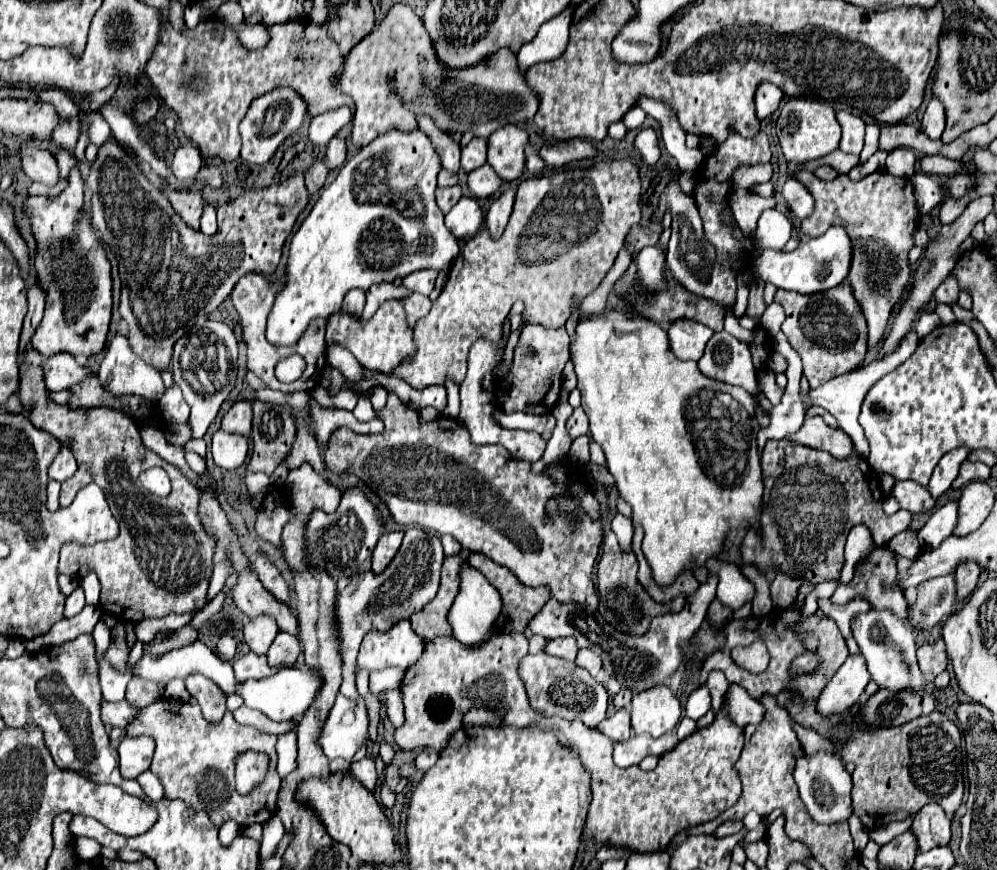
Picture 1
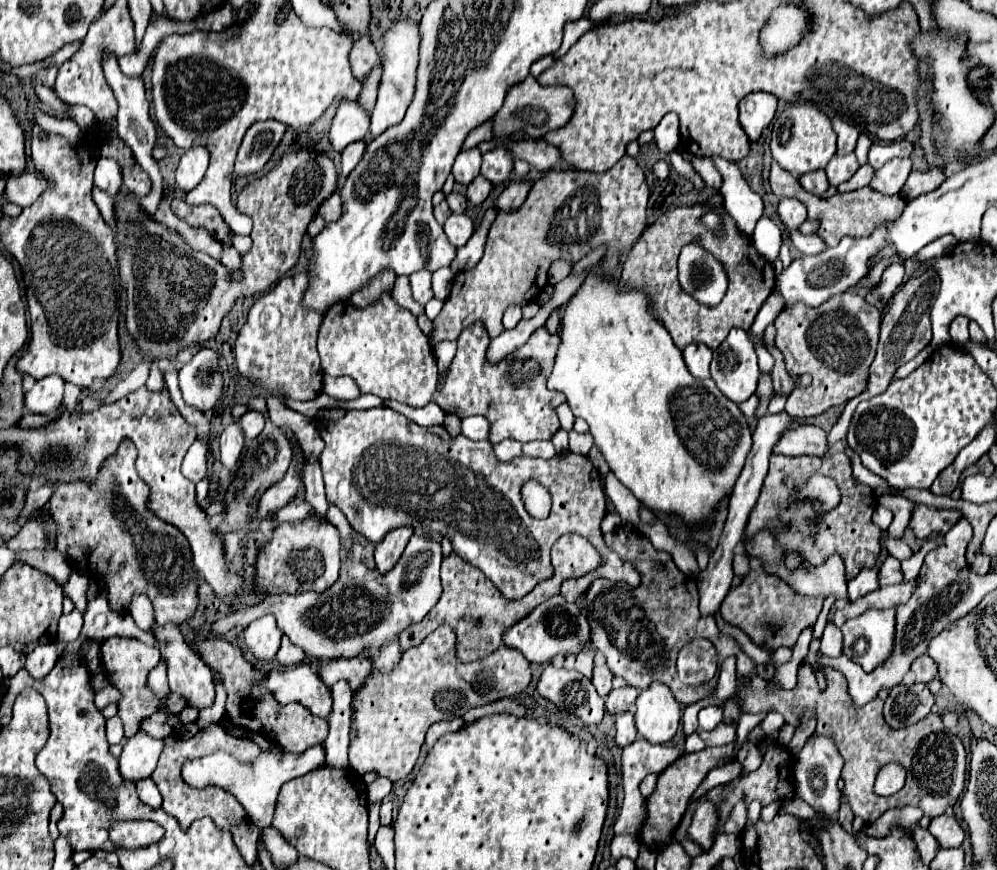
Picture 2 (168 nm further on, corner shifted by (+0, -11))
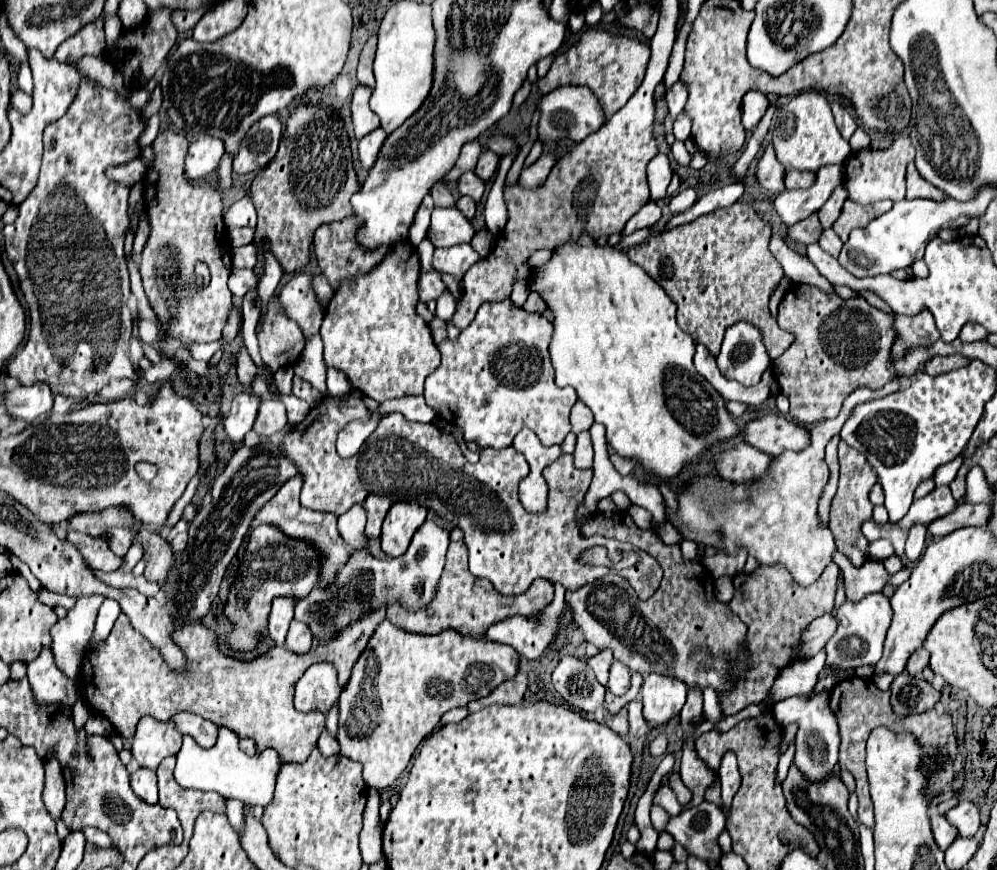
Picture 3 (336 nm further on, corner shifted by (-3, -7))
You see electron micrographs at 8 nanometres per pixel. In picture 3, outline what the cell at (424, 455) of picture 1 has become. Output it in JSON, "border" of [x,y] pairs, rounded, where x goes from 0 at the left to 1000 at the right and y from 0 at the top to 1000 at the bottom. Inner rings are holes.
{"border":[[[324,459],[300,489],[288,491],[284,518],[306,544],[302,564],[302,578],[306,583],[342,592],[356,578],[362,578],[368,587],[366,615],[372,620],[382,615],[382,601],[394,578],[418,578],[462,606],[470,631],[470,656],[476,663],[490,666],[503,684],[523,684],[539,663],[563,670],[569,679],[579,679],[587,670],[603,666],[609,661],[609,654],[585,652],[579,647],[583,629],[595,626],[605,626],[615,633],[637,633],[641,638],[641,645],[635,652],[621,656],[621,661],[625,661],[639,679],[641,689],[651,689],[661,675],[665,656],[653,638],[633,624],[601,615],[583,615],[583,606],[593,597],[593,590],[581,597],[579,585],[587,576],[595,539],[579,539],[575,534],[575,521],[565,521],[557,532],[547,537],[545,548],[551,555],[553,576],[547,590],[535,592],[529,590],[519,574],[519,555],[531,544],[531,532],[515,514],[503,518],[484,514],[480,516],[480,530],[470,532],[456,509],[456,502],[444,498],[436,486],[414,486],[402,475],[390,475],[380,482],[378,493],[368,502],[358,523],[342,528],[336,516],[338,500],[356,482],[370,484],[372,472],[358,461],[348,459],[338,468],[338,463]]]}

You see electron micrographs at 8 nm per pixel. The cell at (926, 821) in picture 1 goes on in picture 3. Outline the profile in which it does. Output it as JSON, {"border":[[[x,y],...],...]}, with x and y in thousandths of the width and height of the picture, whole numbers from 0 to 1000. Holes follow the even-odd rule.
{"border":[[[962,921],[948,939],[956,951],[960,951],[964,962],[976,962],[984,948],[982,928],[974,921]]]}

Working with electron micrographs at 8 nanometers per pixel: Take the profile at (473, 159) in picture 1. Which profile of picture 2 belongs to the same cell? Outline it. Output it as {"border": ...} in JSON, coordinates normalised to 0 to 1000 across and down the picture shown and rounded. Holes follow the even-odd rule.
{"border":[[[479,171],[463,174],[457,180],[455,192],[453,192],[453,201],[455,201],[457,210],[463,210],[463,213],[473,210],[473,206],[477,206],[477,201],[481,201],[481,183],[483,183],[483,178]]]}

